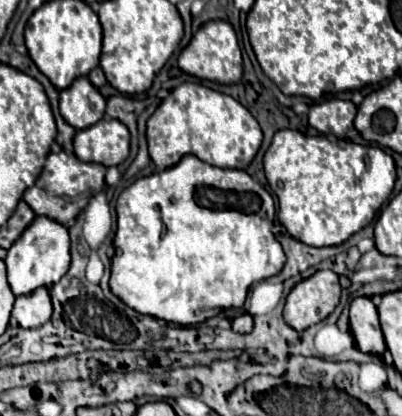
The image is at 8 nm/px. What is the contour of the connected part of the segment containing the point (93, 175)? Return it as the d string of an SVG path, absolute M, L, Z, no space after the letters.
M66 151L50 153L42 169L42 175L36 179L34 187L28 187L24 191L24 201L32 207L36 215L46 215L62 225L70 225L76 219L76 215L86 207L86 203L96 193L102 191L104 173L106 173L104 165L84 163L74 153L66 153Z

